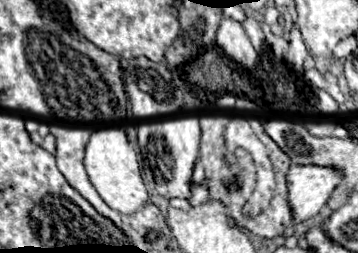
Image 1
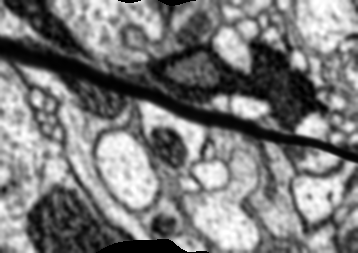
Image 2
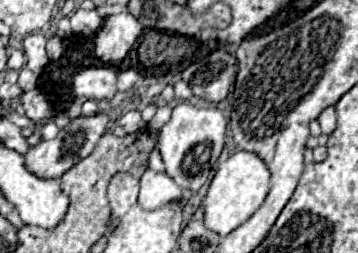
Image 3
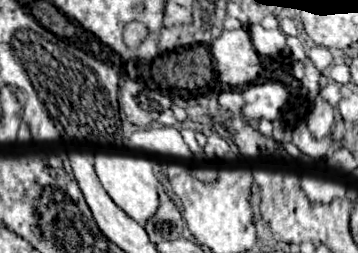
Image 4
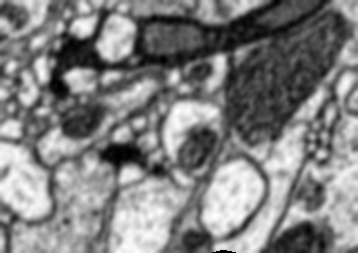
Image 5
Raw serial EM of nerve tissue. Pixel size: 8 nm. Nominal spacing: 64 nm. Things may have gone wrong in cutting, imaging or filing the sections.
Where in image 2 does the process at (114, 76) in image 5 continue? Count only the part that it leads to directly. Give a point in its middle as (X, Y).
(220, 101)

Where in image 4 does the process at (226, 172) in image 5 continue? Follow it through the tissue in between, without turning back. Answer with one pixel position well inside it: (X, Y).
(121, 167)

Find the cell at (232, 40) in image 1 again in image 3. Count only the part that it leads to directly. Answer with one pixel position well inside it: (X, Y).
(117, 35)

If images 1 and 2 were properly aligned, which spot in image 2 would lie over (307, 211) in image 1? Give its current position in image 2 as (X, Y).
(307, 222)

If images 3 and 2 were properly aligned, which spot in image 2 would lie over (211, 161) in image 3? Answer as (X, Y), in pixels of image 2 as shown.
(152, 144)

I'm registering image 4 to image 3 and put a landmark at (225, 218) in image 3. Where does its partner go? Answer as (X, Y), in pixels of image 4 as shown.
(136, 201)

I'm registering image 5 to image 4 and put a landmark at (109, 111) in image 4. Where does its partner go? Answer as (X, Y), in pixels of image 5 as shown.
(241, 83)

